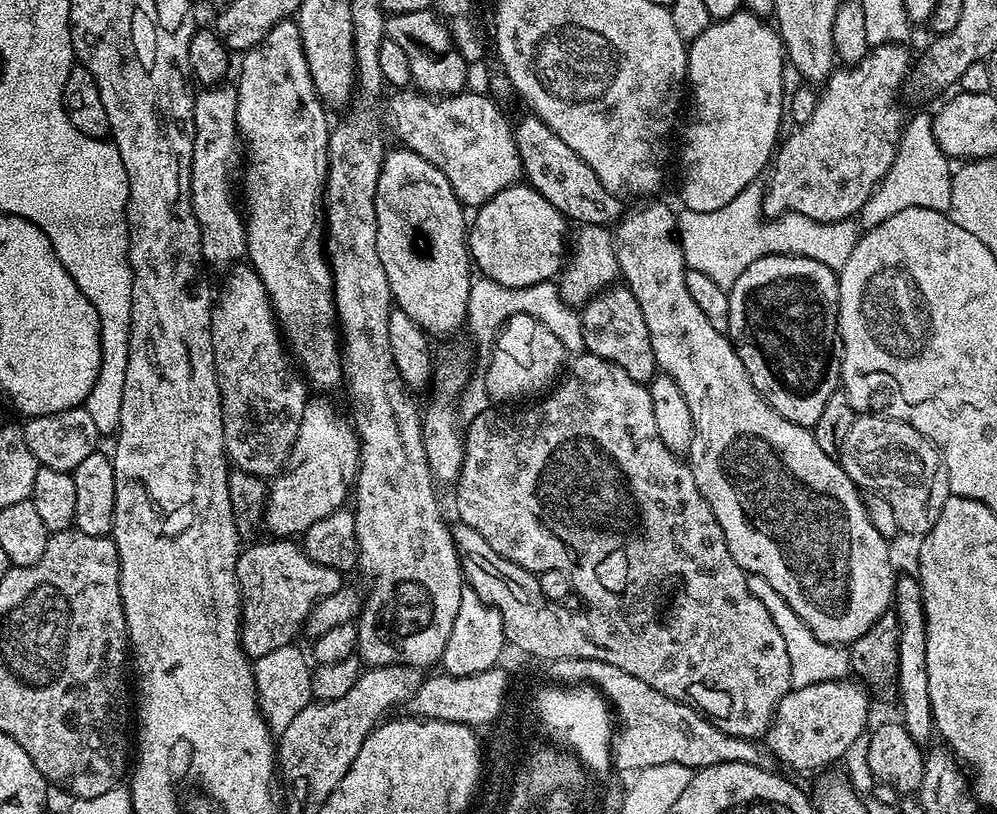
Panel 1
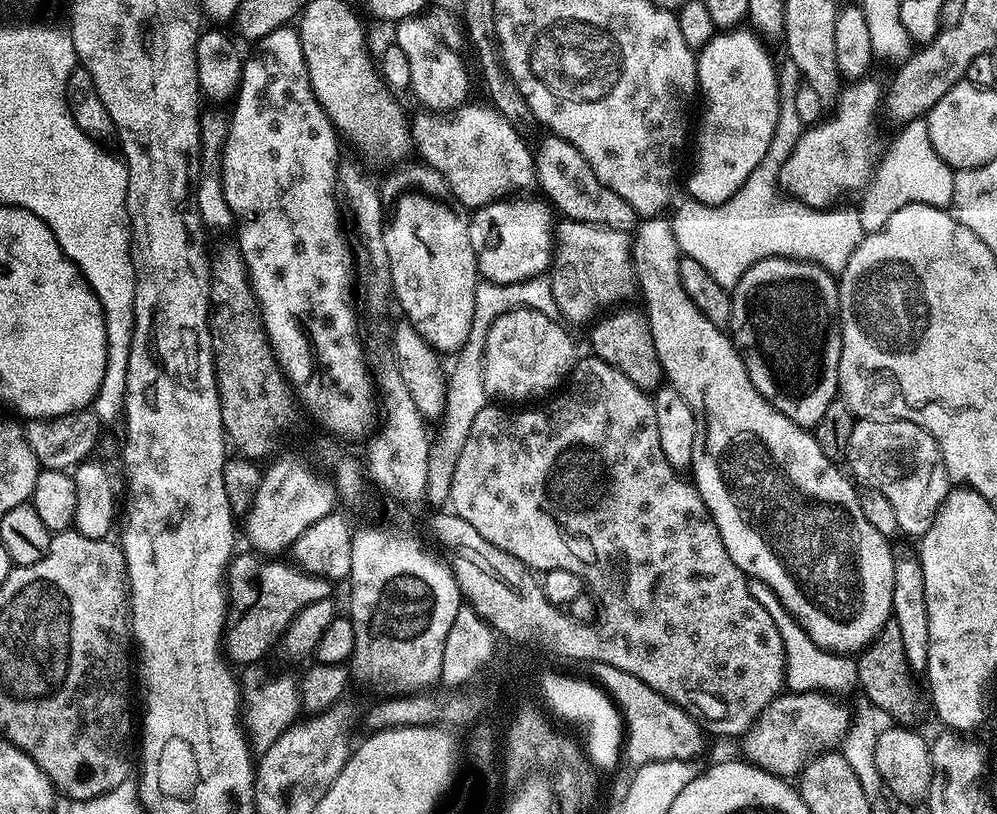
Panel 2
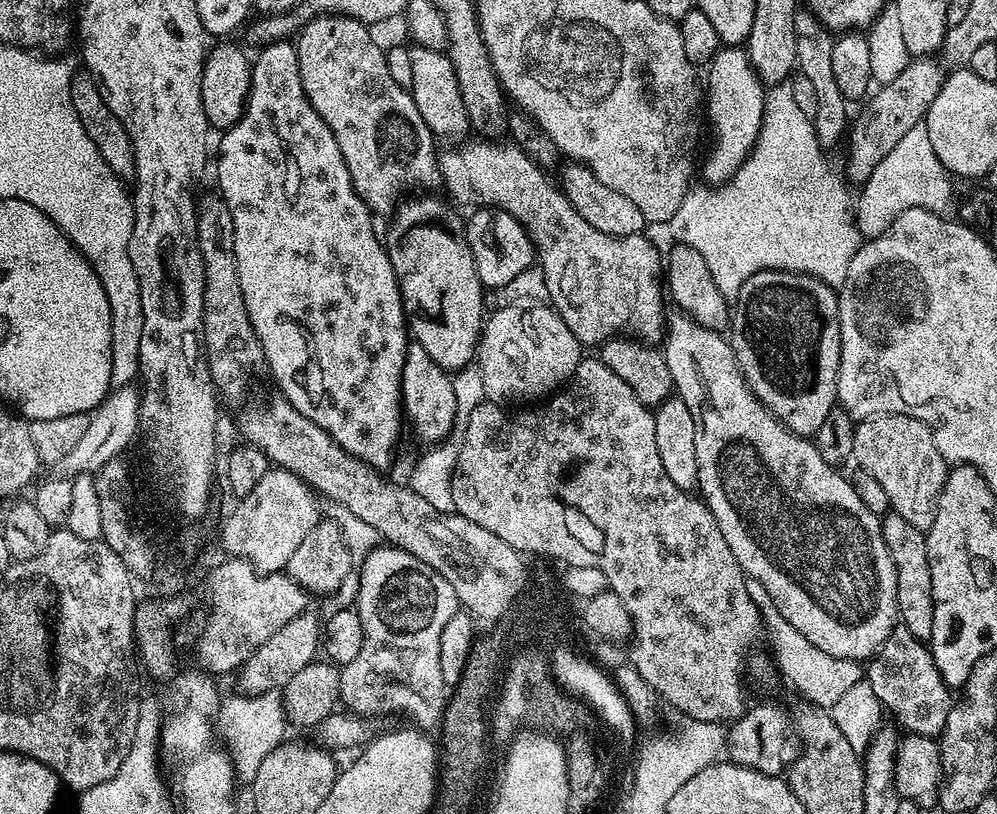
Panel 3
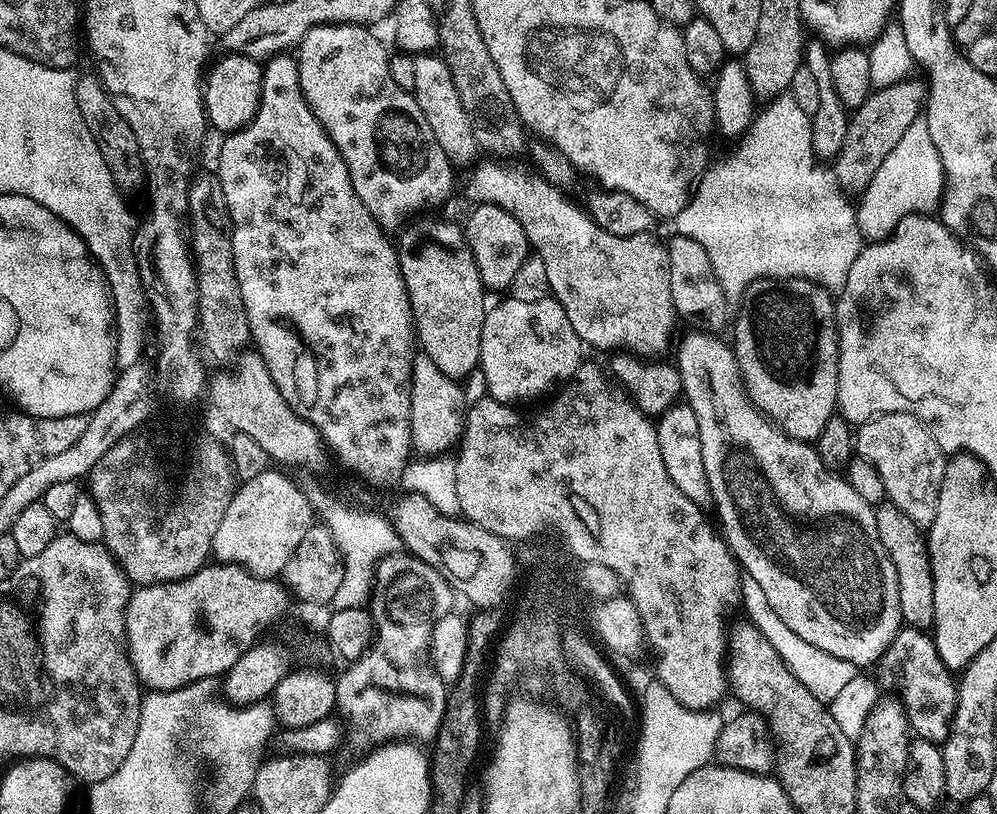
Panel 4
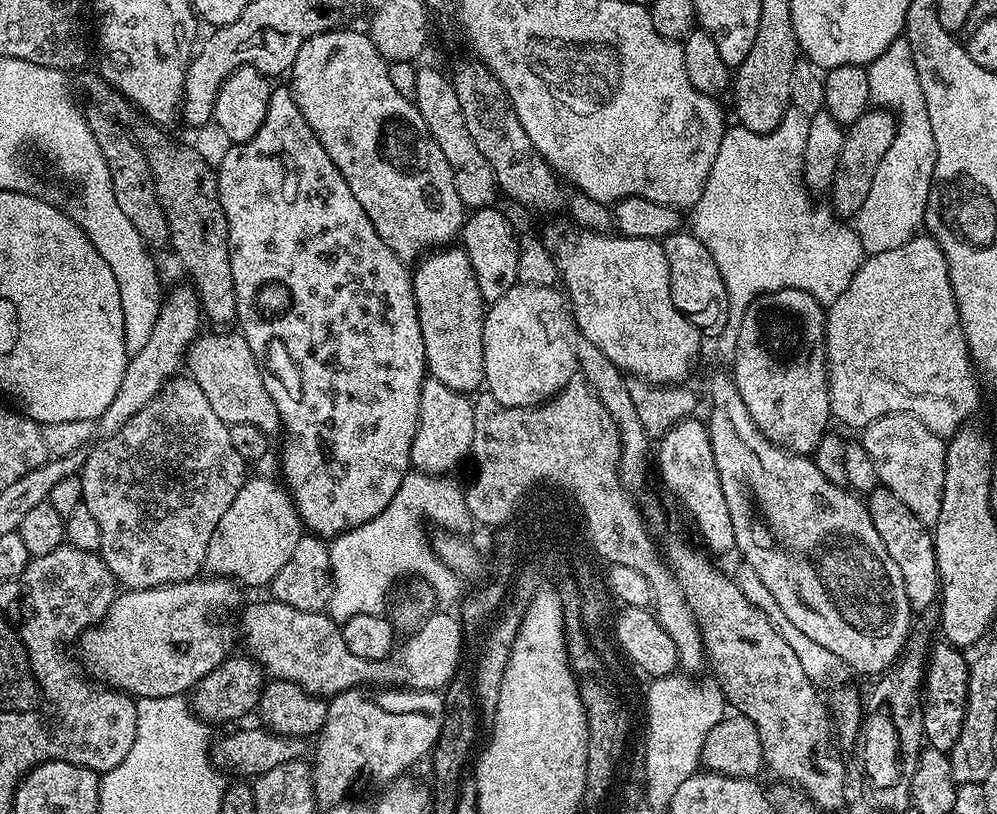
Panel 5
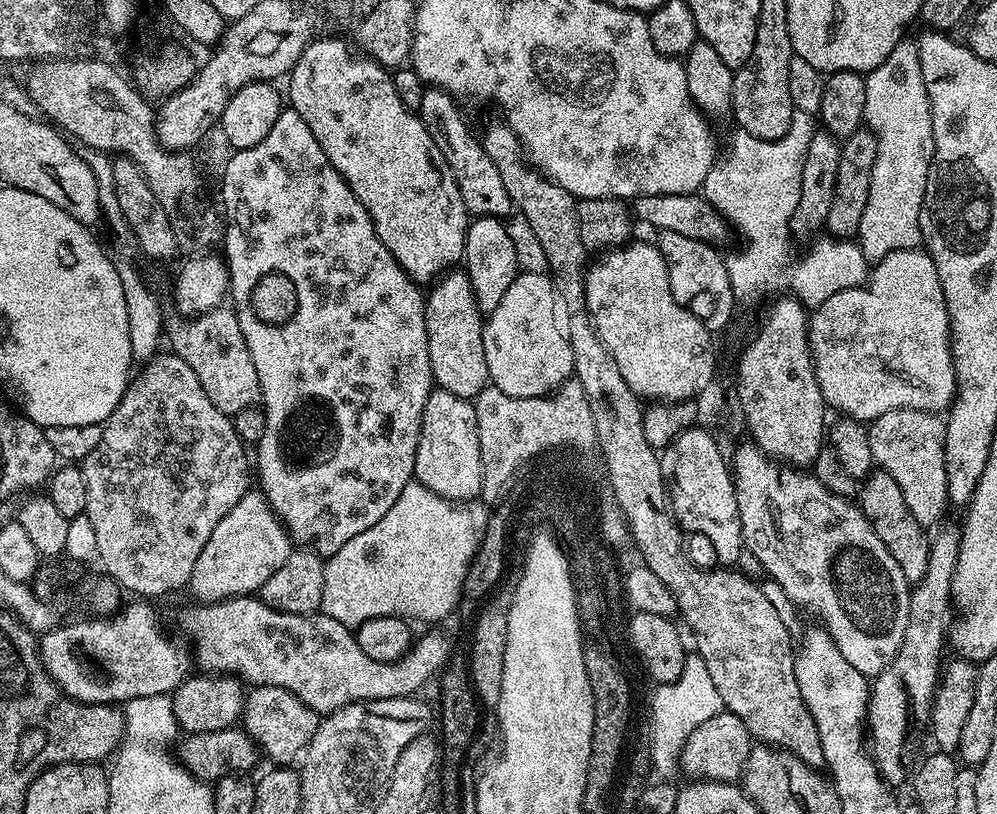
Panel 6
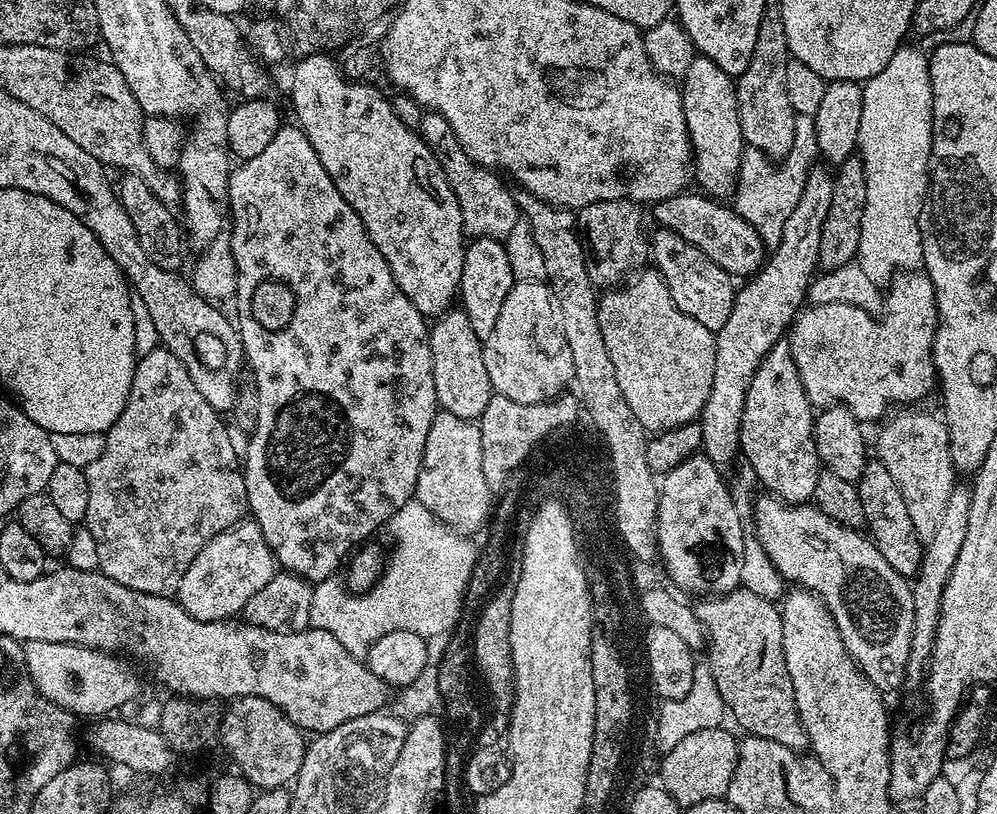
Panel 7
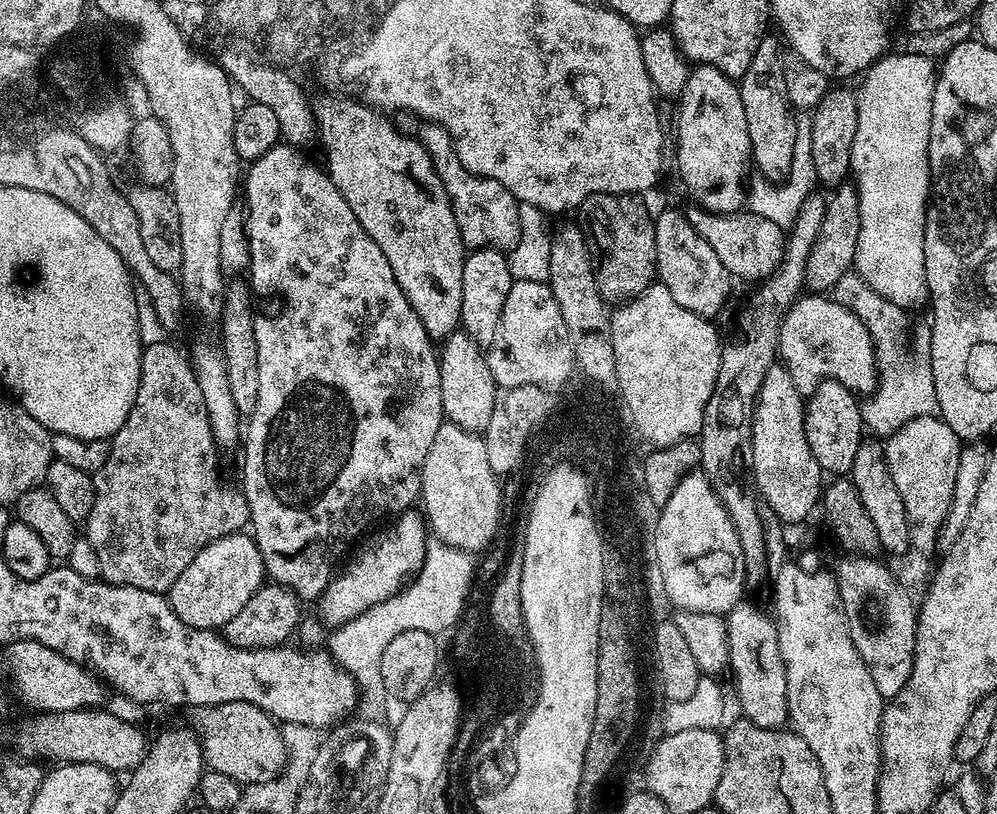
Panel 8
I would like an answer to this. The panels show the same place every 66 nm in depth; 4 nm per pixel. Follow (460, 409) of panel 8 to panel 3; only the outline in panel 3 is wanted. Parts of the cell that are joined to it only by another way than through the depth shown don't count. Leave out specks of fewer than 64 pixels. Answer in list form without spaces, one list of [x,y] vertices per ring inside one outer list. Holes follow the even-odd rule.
[[[416,200],[406,204],[395,216],[397,226],[408,229],[387,241],[386,247],[400,282],[400,297],[404,299],[410,336],[445,372],[455,374],[477,359],[477,345],[486,319],[486,289],[478,278],[467,239],[463,235],[455,236],[440,224],[424,224],[428,216],[442,215],[443,206],[436,200]]]

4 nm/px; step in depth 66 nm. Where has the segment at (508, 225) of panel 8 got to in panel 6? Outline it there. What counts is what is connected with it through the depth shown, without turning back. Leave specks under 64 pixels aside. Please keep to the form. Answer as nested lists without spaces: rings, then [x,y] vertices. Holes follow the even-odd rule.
[[[428,86],[422,94],[422,104],[418,115],[426,126],[426,130],[434,138],[438,150],[442,150],[446,162],[452,168],[454,178],[458,182],[458,190],[462,194],[462,202],[467,206],[469,213],[473,217],[507,217],[513,211],[512,199],[510,194],[506,194],[506,186],[502,186],[498,166],[490,162],[490,154],[486,154],[483,143],[477,137],[476,140],[472,137],[472,132],[468,129],[459,106],[461,107],[457,97],[449,95],[441,88]]]

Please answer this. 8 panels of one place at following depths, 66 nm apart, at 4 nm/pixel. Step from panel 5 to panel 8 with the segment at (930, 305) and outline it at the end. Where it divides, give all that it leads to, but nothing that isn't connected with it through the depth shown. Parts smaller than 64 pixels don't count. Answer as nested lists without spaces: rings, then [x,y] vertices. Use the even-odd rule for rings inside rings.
[[[804,294],[788,309],[780,322],[780,340],[778,356],[786,365],[790,378],[794,378],[794,386],[801,396],[813,396],[823,380],[837,380],[842,386],[849,388],[853,394],[871,394],[878,383],[876,370],[876,347],[872,344],[872,333],[855,316],[849,308],[836,303],[824,294]]]

